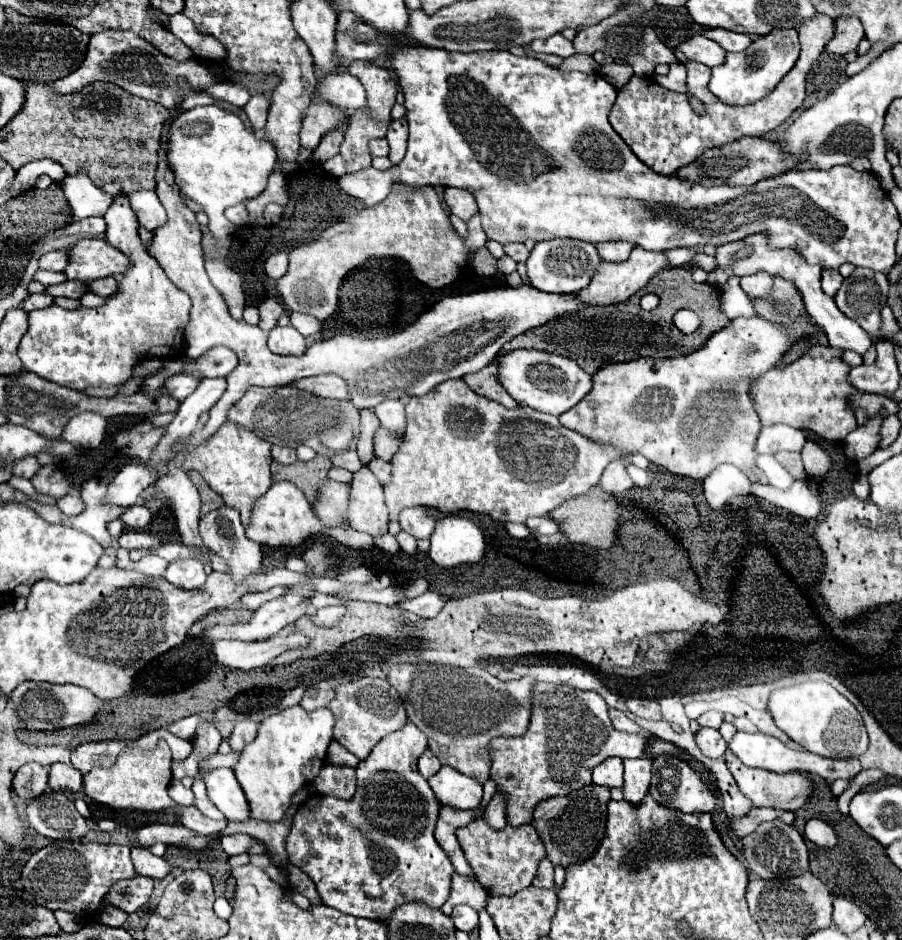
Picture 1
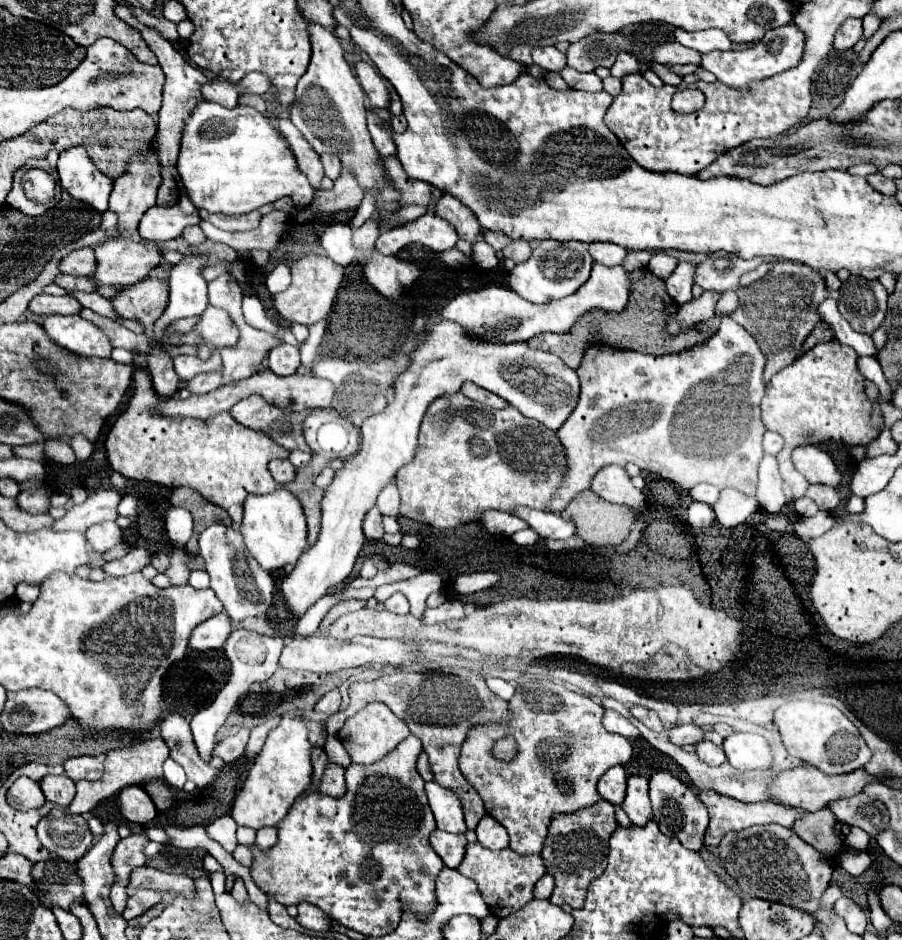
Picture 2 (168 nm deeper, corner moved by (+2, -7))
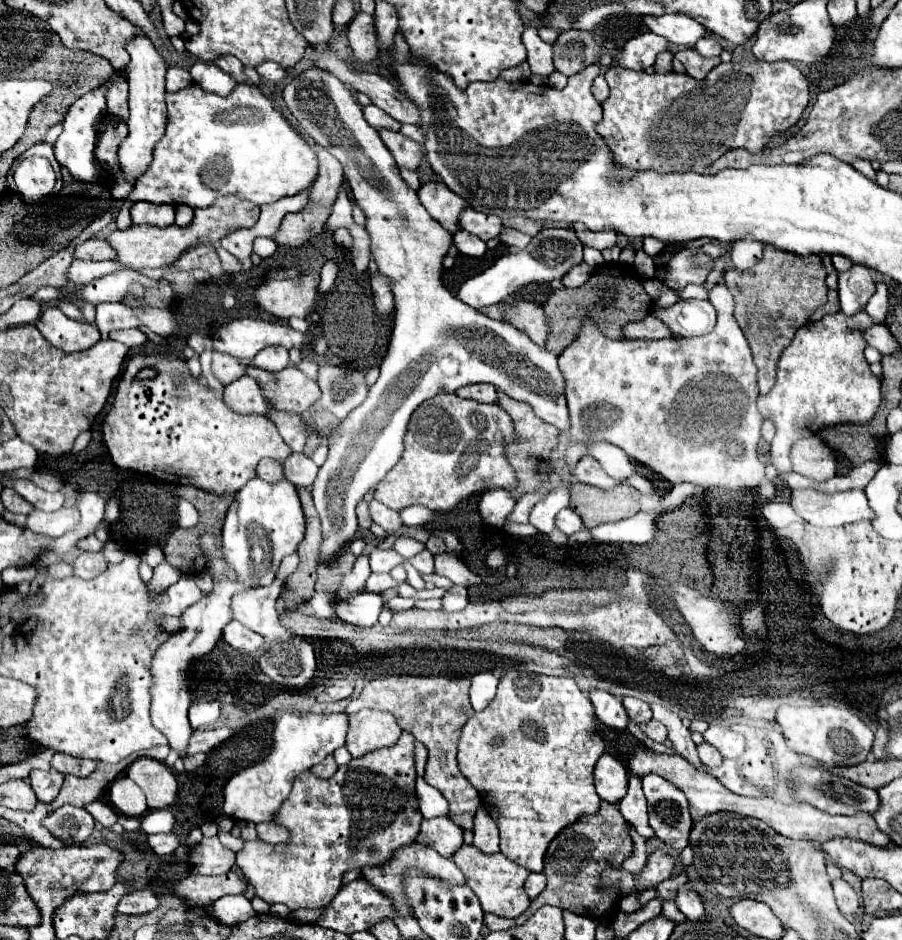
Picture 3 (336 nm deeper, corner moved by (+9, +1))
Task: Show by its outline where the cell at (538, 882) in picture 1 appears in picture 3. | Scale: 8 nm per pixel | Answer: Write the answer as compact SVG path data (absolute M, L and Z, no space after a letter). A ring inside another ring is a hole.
M531 873L525 881L525 893L529 899L535 899L545 889L545 875L543 873Z

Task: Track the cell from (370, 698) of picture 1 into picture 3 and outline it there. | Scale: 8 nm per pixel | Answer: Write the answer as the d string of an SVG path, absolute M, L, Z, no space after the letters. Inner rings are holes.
M363 709L349 715L347 749L353 757L363 757L375 749L395 745L401 735L401 727L387 711Z

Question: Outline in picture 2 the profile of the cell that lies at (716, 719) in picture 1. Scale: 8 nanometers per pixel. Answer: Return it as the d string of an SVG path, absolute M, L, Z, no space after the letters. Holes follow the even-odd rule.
M688 723L688 725L680 725L680 727L674 727L670 731L670 739L676 743L676 745L696 745L700 739L704 739L704 729L696 723Z

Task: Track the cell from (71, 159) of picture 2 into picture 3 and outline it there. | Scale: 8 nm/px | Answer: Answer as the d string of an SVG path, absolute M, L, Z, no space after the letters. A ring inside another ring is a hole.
M105 81L101 87L81 95L69 109L65 121L63 121L63 133L59 135L57 143L55 143L55 157L59 161L59 165L67 167L71 171L71 175L79 181L95 181L101 173L101 167L97 165L95 157L93 157L93 151L95 151L95 137L97 137L97 131L95 131L95 123L101 115L107 113L107 103L105 103L105 91L109 87L109 81Z

